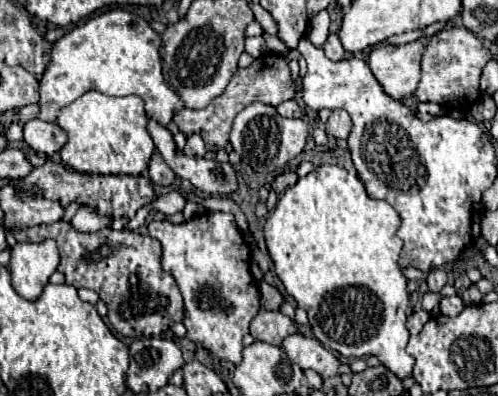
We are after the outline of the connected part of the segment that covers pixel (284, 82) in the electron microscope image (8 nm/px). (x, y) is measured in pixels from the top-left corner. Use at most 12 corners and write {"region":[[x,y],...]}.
{"region":[[275,53],[239,69],[205,109],[173,121],[199,133],[209,151],[229,141],[235,115],[249,103],[277,107],[297,85]]}

